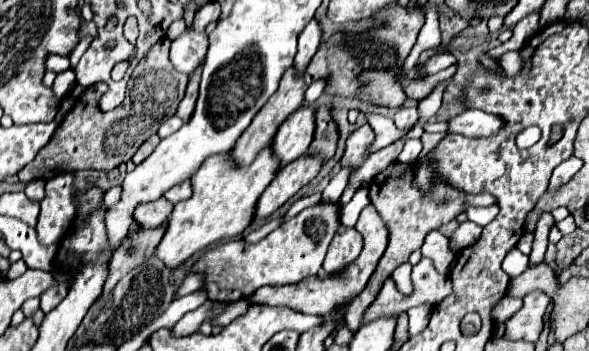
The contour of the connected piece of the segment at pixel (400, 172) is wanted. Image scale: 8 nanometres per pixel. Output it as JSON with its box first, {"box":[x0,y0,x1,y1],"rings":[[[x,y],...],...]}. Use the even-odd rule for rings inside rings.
{"box":[345,162,495,330],"rings":[[[393,162],[389,168],[385,168],[383,172],[379,172],[371,186],[369,186],[369,198],[371,198],[371,204],[377,208],[379,216],[383,218],[383,222],[387,224],[387,230],[389,230],[389,244],[387,244],[387,250],[385,254],[381,256],[379,260],[379,266],[377,270],[373,272],[371,280],[367,282],[365,290],[355,296],[347,306],[345,306],[345,320],[347,320],[347,326],[349,330],[357,330],[361,326],[361,318],[363,318],[363,312],[367,310],[367,306],[375,300],[377,292],[381,290],[383,286],[383,280],[391,276],[391,272],[407,262],[409,254],[417,248],[421,248],[423,244],[423,238],[429,230],[435,230],[439,228],[441,224],[453,220],[459,212],[463,212],[463,206],[489,206],[489,204],[495,204],[495,198],[491,194],[461,194],[459,190],[455,188],[441,188],[441,182],[437,182],[437,186],[433,188],[433,192],[429,196],[421,196],[419,190],[415,188],[415,182],[413,182],[413,166],[409,164],[401,164],[401,162]]]}

